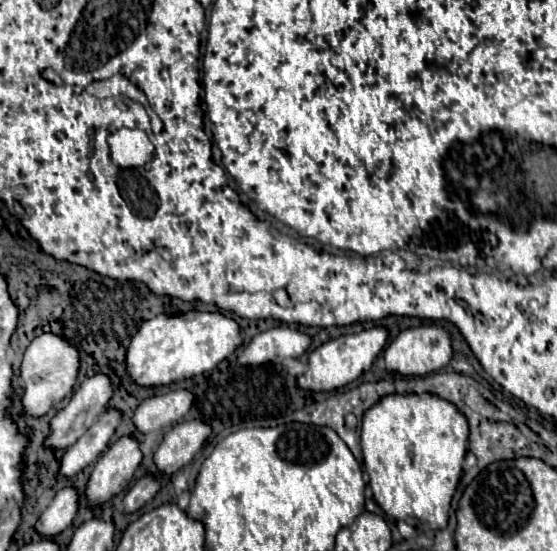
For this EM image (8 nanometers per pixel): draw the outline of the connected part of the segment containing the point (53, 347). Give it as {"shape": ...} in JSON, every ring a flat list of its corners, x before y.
{"shape":[[44,333,36,337,30,347,24,353,22,365,20,365,20,379,22,379,22,413,30,417,42,417,52,409,52,403,64,399,72,393,78,377,78,347,68,343,64,337,58,337,54,333]]}

